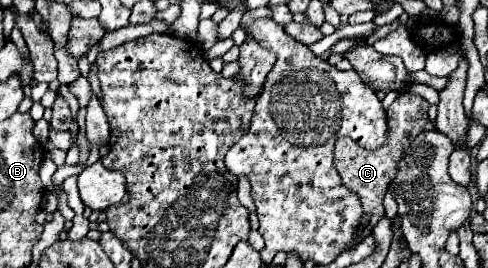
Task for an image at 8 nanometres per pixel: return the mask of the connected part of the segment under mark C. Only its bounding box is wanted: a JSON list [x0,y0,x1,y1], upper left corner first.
[335,95,433,247]

